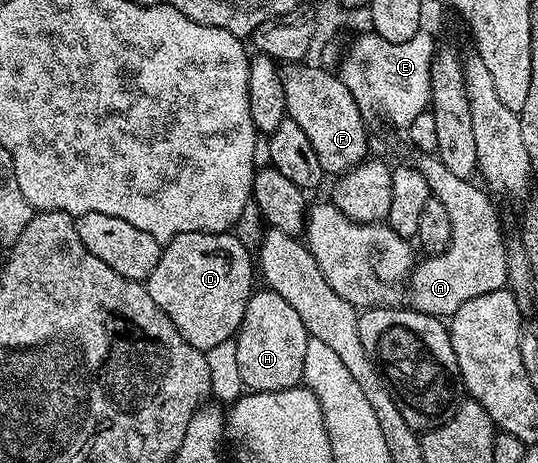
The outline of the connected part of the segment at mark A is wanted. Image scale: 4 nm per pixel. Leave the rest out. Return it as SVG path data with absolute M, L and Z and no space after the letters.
M420 153L415 157L414 165L422 177L426 177L432 198L442 201L450 217L450 245L441 255L432 255L425 263L417 262L413 266L406 284L406 299L412 302L409 303L411 310L437 317L450 317L473 297L505 290L508 281L508 248L505 240L500 240L500 219L492 204L493 196L479 182L450 173L450 169L446 169L446 165L442 165L435 154Z

